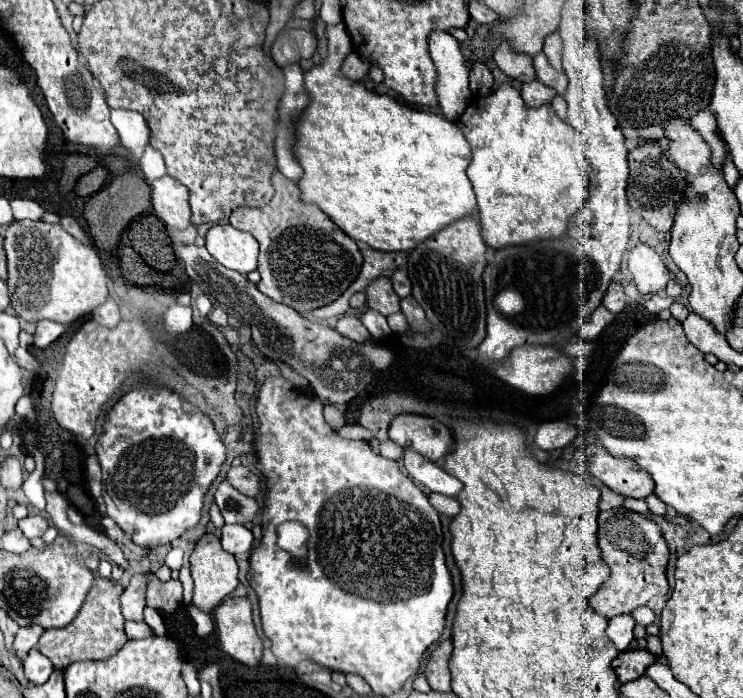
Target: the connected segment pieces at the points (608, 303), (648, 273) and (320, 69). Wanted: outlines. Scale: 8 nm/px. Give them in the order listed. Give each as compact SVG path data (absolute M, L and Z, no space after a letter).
M613 282L603 298L603 306L611 312L621 312L623 306L625 306L625 292L623 292L623 286L619 282Z
M639 242L633 250L631 250L631 256L629 256L629 272L633 276L633 282L637 286L637 290L641 294L655 294L659 290L663 290L669 282L669 270L665 268L665 264L661 262L661 256L645 242Z
M343 22L327 26L327 42L327 58L305 72L305 88L311 92L311 104L301 114L299 144L295 144L299 164L305 170L303 180L299 180L303 200L315 202L353 240L361 240L383 252L409 252L457 220L479 218L475 194L465 176L471 162L471 144L459 126L429 110L405 106L387 94L369 92L361 82L343 80L339 68L345 54L353 52Z

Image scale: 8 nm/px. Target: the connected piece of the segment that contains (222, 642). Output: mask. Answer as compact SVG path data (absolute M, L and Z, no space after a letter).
M229 596L213 612L217 614L217 640L221 650L233 660L253 668L261 662L263 642L253 626L251 602L247 598Z

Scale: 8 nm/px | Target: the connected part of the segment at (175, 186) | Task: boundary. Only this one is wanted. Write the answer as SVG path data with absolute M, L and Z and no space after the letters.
M161 176L151 184L151 204L155 214L173 228L187 228L191 210L189 210L189 190L171 176Z

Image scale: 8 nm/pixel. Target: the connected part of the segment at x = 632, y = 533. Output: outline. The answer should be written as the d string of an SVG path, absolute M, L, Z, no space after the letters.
M625 508L599 512L597 522L599 522L597 546L611 574L589 598L591 608L609 620L619 614L631 614L637 606L645 606L651 598L667 594L669 584L665 578L665 566L669 560L669 550L661 536L659 526L647 520L643 514Z

